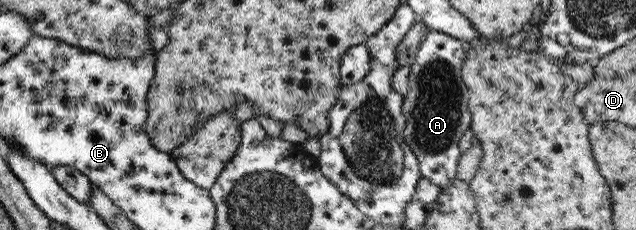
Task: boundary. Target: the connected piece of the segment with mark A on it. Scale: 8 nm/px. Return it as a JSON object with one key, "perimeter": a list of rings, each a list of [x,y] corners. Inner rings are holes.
{"perimeter":[[[427,29],[407,75],[409,89],[401,105],[401,114],[405,118],[403,142],[418,160],[420,175],[439,185],[439,188],[447,187],[456,176],[457,160],[461,153],[457,142],[470,126],[470,112],[466,105],[468,90],[460,74],[467,49],[468,42],[456,39],[449,33]]]}

